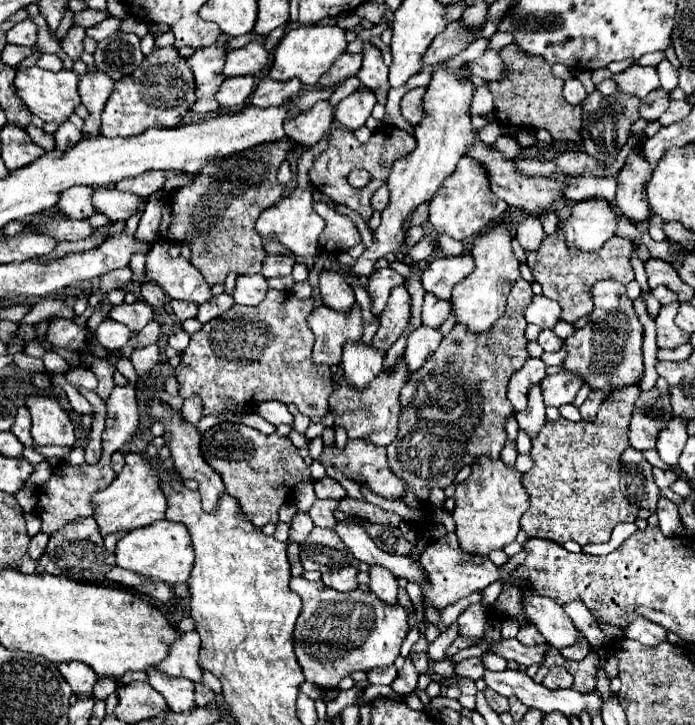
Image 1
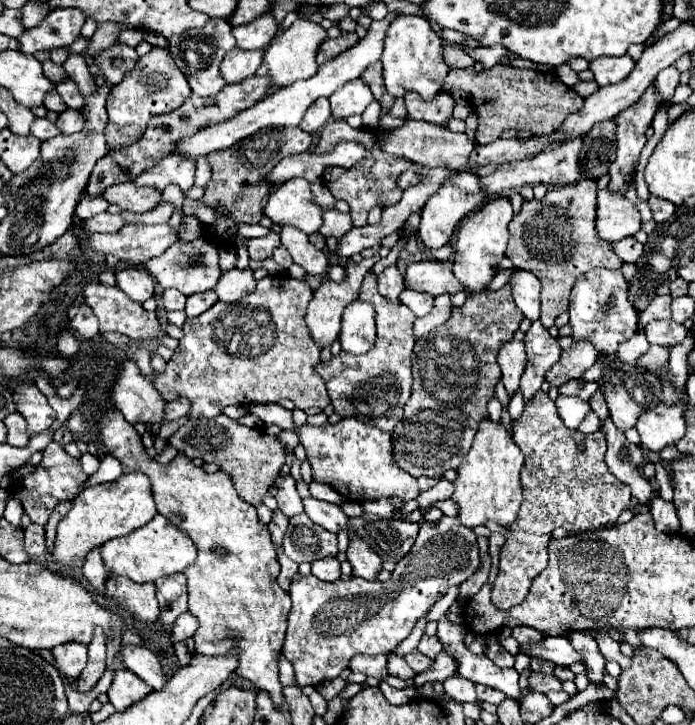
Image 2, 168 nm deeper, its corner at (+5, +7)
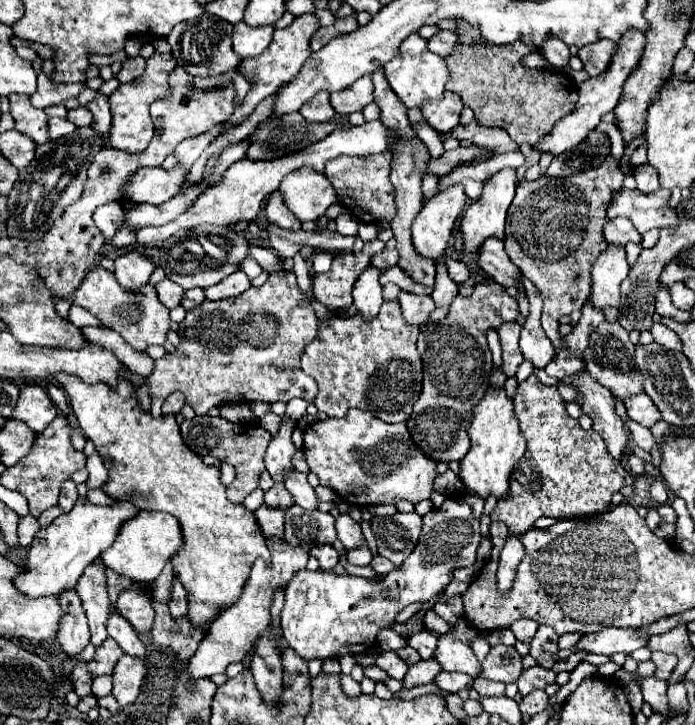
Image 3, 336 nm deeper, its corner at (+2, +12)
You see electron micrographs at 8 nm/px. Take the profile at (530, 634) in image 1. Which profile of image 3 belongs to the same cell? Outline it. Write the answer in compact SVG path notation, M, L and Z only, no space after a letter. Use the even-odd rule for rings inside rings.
M523 618L523 620L517 620L517 622L511 624L511 630L513 630L515 638L521 640L521 642L531 642L535 632L537 632L537 628L539 628L539 624L529 620L529 618Z

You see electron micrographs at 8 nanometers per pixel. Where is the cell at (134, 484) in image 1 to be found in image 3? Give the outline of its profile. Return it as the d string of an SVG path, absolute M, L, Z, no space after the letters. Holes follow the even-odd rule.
M77 502L71 512L55 518L45 530L41 528L25 558L23 572L15 576L15 588L31 598L57 596L65 588L75 588L85 566L105 552L119 534L125 520L133 518L139 510L131 502L117 502L113 506L93 506L91 502Z

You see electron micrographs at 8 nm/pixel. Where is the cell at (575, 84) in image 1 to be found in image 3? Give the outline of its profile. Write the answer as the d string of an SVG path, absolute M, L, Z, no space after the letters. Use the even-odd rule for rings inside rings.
M549 36L549 40L545 40L543 44L543 56L547 58L549 64L553 64L555 68L563 68L569 64L569 48L565 44L561 44L561 40L557 40L555 36Z

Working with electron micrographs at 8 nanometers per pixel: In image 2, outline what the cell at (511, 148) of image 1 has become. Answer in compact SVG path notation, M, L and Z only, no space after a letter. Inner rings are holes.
M494 65L492 71L480 71L476 73L474 69L454 69L448 73L446 81L444 81L444 91L450 93L450 89L462 89L468 93L468 97L472 99L472 105L476 109L476 113L480 115L478 121L478 129L476 129L476 141L480 145L486 145L486 143L492 143L500 137L502 131L506 129L524 129L530 131L532 135L542 135L542 133L550 133L554 129L558 129L562 125L562 121L570 115L570 113L576 113L584 99L574 93L574 89L562 85L562 81L558 81L558 77L554 77L552 71L548 73L540 73L540 71L532 71L532 69L516 69L516 67L510 67L510 65Z

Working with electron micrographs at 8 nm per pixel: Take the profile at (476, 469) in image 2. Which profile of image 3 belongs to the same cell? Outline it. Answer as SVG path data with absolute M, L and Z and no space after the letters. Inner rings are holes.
M487 388L481 402L473 408L469 438L471 438L471 450L459 462L461 464L459 478L477 496L487 498L489 494L495 494L497 498L503 498L509 490L509 474L513 470L513 464L525 452L525 438L521 436L519 430L519 420L513 410L513 400L505 394L503 388Z

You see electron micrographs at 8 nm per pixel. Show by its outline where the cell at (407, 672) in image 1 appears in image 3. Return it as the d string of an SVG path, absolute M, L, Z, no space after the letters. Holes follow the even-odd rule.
M381 652L377 656L377 664L375 666L385 670L395 680L403 680L405 672L407 672L407 664L397 656L397 652Z

